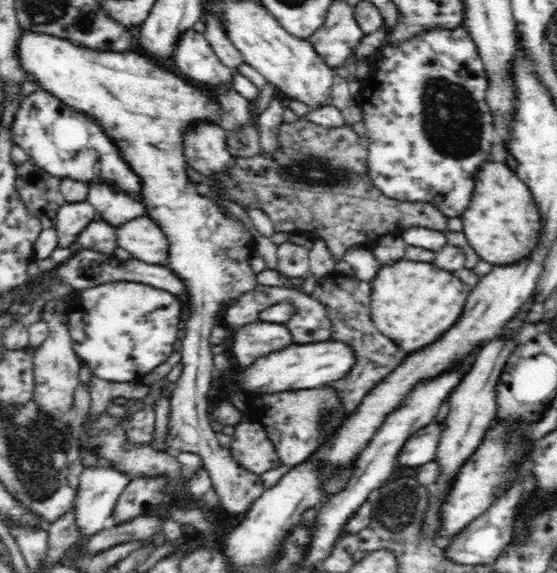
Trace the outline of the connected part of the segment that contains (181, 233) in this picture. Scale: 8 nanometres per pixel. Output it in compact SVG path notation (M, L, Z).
M21 30L18 58L22 68L39 85L39 89L47 90L55 98L59 99L69 108L77 112L83 112L95 120L100 128L103 128L107 137L113 139L123 155L123 159L129 163L131 170L140 177L142 186L142 201L146 206L146 212L162 229L163 234L169 240L167 267L169 267L183 281L189 297L189 318L185 322L185 334L181 341L181 362L183 369L180 377L174 383L174 389L169 396L170 413L168 420L168 432L165 440L166 452L169 448L177 452L191 452L199 454L203 460L204 469L209 473L212 487L219 495L220 504L229 513L243 513L250 509L254 500L257 500L265 486L261 481L261 475L245 470L239 466L231 454L230 449L225 449L217 441L216 431L209 423L207 410L211 406L209 389L215 383L215 370L213 355L215 349L209 342L211 330L218 324L219 312L229 300L235 300L243 296L257 286L257 274L251 269L249 259L255 250L255 241L247 226L241 220L235 219L229 213L218 206L210 196L201 196L191 183L185 167L187 166L184 155L183 130L189 128L195 122L220 122L222 110L217 97L207 89L193 86L179 76L175 76L175 68L167 70L161 63L151 60L151 56L143 56L139 52L93 52L85 48L73 46L69 40L63 40L61 36L51 36L41 32L29 32Z

